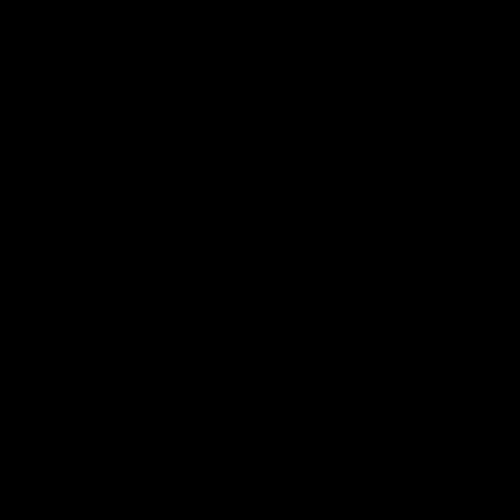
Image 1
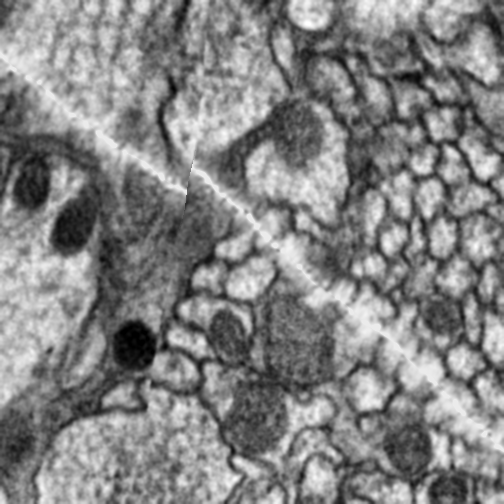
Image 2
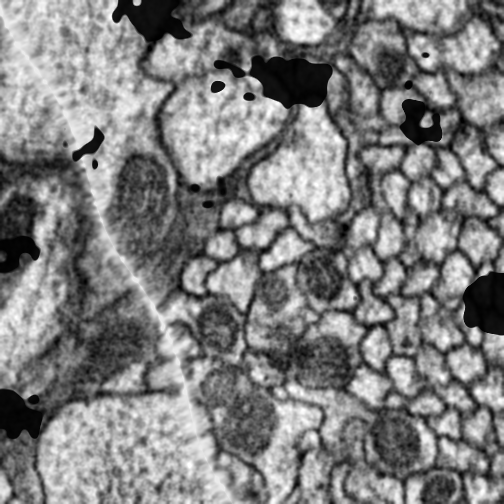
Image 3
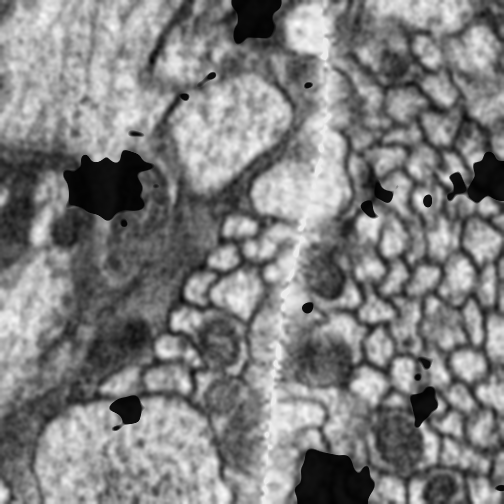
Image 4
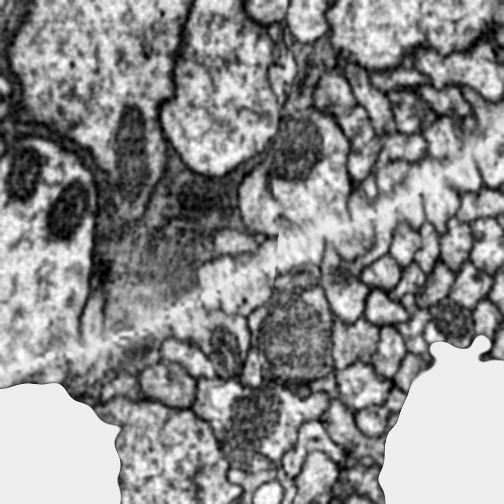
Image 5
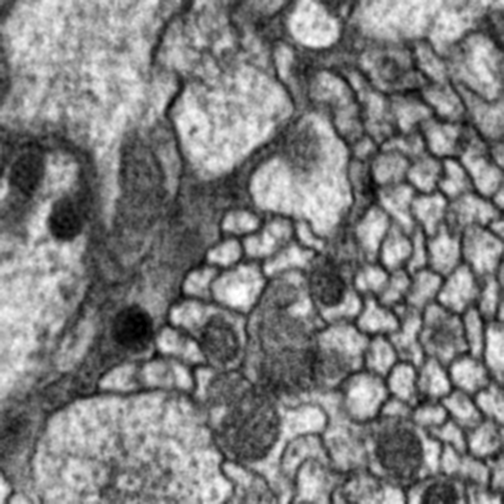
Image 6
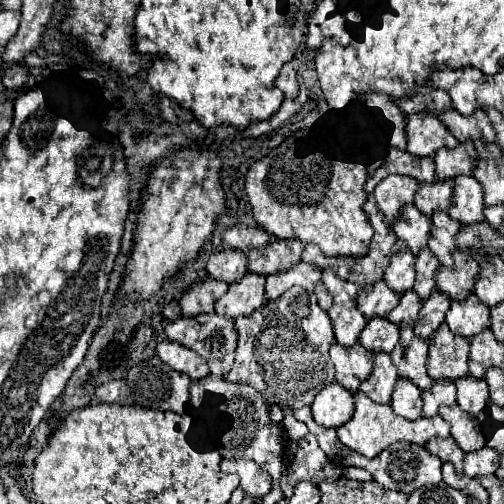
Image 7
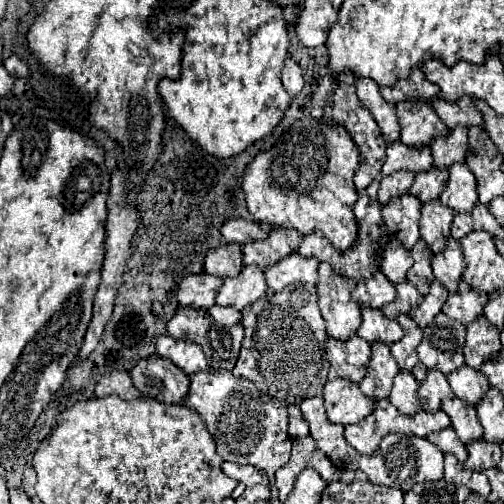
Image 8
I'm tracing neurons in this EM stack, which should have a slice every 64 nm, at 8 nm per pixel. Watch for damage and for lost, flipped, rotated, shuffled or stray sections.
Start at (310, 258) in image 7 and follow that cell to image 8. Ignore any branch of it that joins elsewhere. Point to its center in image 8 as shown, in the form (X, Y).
(315, 245)

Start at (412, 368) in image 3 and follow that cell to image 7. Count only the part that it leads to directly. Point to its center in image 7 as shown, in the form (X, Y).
(406, 398)

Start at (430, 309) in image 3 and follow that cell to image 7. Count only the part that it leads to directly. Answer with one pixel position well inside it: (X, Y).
(448, 354)

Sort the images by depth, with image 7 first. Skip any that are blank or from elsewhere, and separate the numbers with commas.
7, 8, 5, 2, 6, 4, 3

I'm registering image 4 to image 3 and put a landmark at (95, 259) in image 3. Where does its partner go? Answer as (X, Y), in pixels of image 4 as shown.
(92, 261)

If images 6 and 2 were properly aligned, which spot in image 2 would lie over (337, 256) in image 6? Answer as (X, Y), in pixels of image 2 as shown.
(334, 239)

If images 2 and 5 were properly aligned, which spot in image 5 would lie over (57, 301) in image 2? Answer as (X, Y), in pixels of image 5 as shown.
(46, 297)

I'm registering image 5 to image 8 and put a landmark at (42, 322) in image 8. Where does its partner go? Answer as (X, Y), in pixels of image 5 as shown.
(35, 337)

